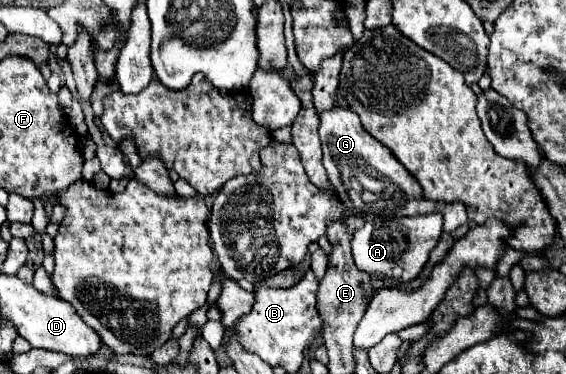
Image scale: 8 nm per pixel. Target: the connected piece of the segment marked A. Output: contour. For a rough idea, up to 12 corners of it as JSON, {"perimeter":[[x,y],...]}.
{"perimeter":[[443,215],[367,221],[355,265],[409,283],[443,231]]}

